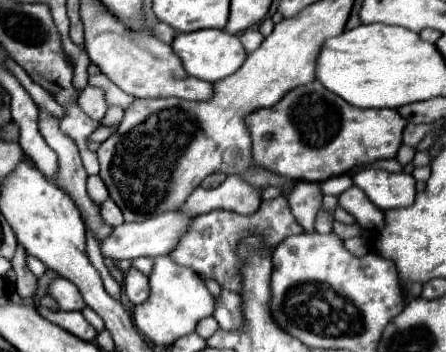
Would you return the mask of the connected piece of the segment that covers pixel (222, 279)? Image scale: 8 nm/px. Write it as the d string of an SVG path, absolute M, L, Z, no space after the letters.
M278 196L270 202L262 202L260 210L252 216L242 216L228 210L212 210L208 214L196 216L170 258L182 266L192 268L202 278L214 278L220 286L230 288L232 292L240 292L240 262L236 256L236 244L240 242L240 238L246 234L260 234L274 248L286 236L300 232L302 226L292 216L288 200L284 196Z

